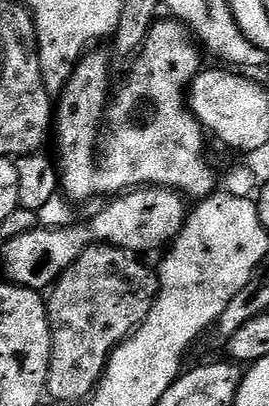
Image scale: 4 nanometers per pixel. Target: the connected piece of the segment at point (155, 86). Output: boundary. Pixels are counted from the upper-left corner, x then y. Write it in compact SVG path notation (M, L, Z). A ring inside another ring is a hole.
M174 17L166 18L160 18L151 27L149 37L143 42L139 54L134 56L132 63L135 64L131 67L127 87L116 89L108 107L111 83L107 80L107 59L99 49L92 50L79 60L73 77L58 96L53 111L53 143L55 139L59 146L57 166L61 191L67 199L99 199L102 195L116 197L146 185L171 188L183 197L198 201L206 199L216 190L217 175L215 179L210 161L203 156L203 150L207 147L203 140L205 129L189 106L189 88L201 70L200 48L191 44L192 36L183 23Z

